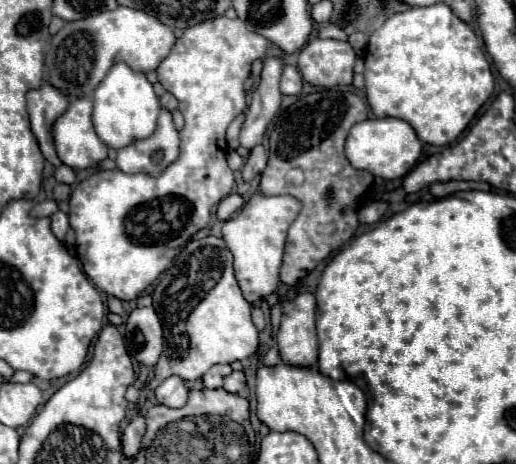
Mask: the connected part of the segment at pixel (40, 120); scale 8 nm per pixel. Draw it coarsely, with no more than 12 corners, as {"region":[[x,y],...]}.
{"region":[[43,85],[27,93],[31,131],[43,157],[59,167],[53,125],[69,99]]}

